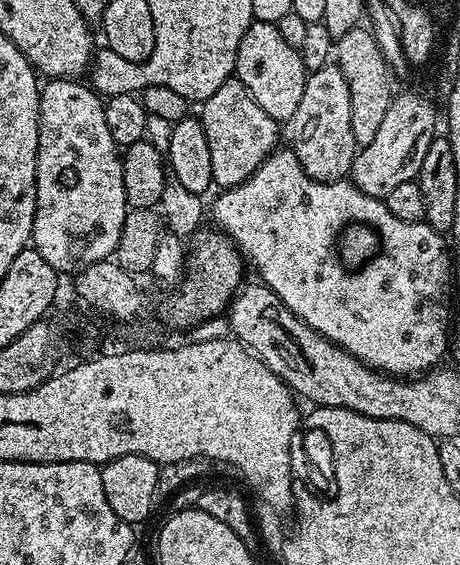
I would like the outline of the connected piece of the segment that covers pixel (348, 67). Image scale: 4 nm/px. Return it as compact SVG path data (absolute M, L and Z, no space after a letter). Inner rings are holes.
M365 26L352 28L345 36L339 37L334 48L335 63L340 65L342 74L350 86L350 126L354 130L354 142L360 147L370 146L377 131L390 110L394 95L392 89L392 68L376 41L376 36Z

